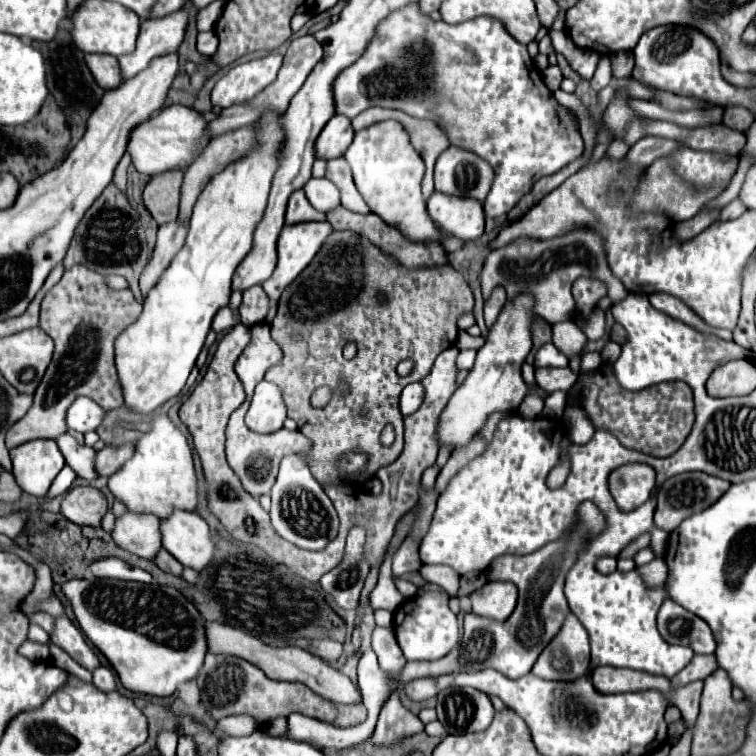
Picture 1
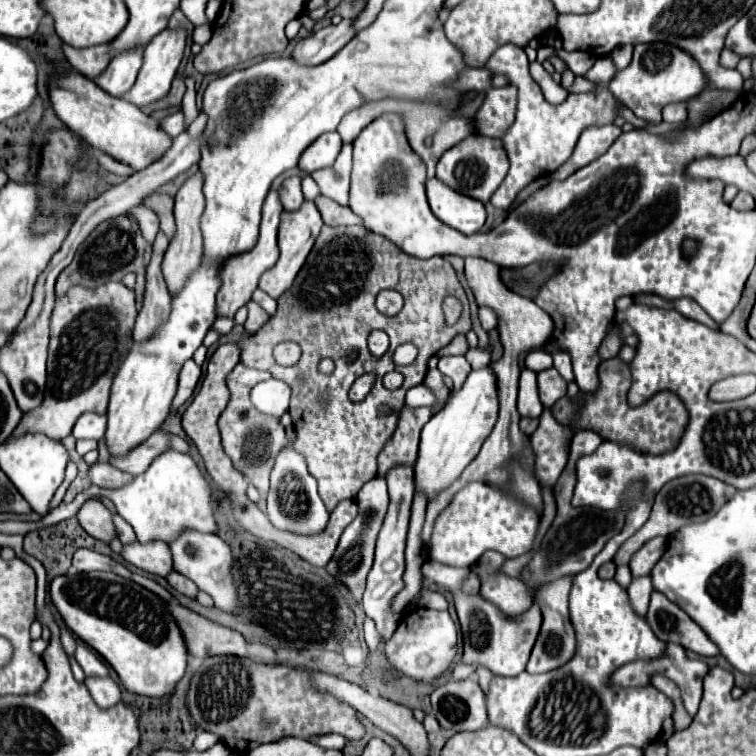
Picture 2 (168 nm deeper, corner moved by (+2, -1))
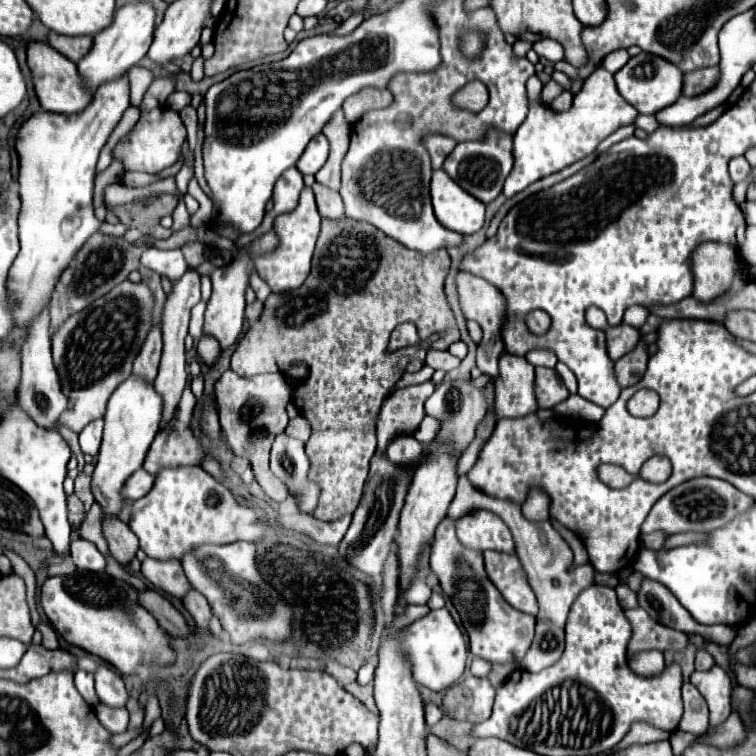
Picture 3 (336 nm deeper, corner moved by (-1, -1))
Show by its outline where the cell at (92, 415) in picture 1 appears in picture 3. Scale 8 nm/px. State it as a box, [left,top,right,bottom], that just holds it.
[79,419,103,457]

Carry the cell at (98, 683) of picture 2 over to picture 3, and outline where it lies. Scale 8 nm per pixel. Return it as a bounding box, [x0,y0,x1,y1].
[95,703,129,733]

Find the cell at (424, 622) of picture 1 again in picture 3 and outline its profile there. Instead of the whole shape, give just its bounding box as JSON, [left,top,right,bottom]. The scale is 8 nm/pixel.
[401,607,467,691]

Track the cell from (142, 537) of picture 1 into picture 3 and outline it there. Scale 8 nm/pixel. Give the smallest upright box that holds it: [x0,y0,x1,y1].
[141,559,191,599]

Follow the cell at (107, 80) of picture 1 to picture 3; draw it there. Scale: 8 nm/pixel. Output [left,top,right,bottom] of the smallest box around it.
[47,31,93,63]

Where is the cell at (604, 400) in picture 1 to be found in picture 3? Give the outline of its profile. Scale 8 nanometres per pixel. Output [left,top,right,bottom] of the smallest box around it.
[615,339,649,387]

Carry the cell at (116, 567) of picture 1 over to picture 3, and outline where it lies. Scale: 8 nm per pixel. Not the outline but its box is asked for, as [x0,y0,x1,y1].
[71,537,105,571]

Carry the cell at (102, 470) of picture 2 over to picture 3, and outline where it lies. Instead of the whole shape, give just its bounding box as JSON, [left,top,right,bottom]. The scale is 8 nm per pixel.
[123,469,155,499]

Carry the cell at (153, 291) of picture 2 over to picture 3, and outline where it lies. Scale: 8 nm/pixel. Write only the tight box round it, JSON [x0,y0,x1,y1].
[133,327,163,383]

